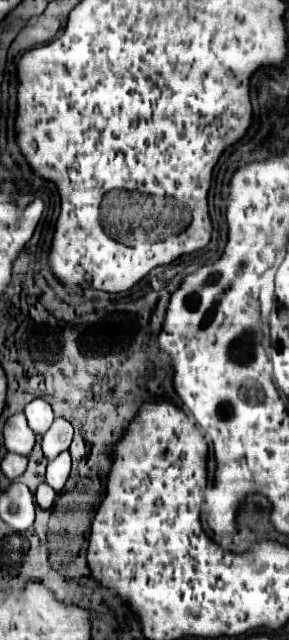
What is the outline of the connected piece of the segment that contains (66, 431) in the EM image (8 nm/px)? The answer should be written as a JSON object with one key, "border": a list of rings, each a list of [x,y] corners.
{"border":[[[62,417],[54,419],[52,427],[42,437],[42,449],[44,449],[46,459],[54,459],[62,451],[66,451],[70,447],[72,433],[74,433],[74,429],[66,419],[62,419]]]}

